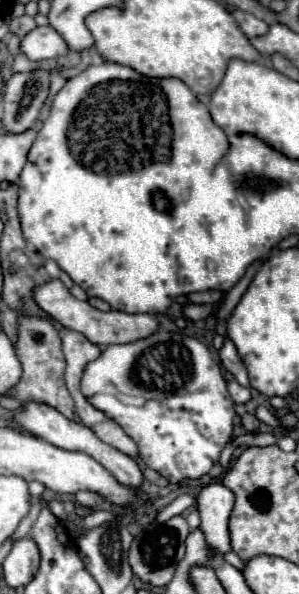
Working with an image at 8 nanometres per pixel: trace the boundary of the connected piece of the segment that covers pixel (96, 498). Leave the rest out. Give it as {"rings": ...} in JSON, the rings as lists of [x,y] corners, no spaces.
{"rings":[[[80,491],[80,493],[76,493],[76,503],[82,505],[82,507],[90,507],[90,509],[94,509],[94,507],[100,507],[100,505],[104,503],[104,499],[102,499],[100,495],[96,495],[96,493]]]}

